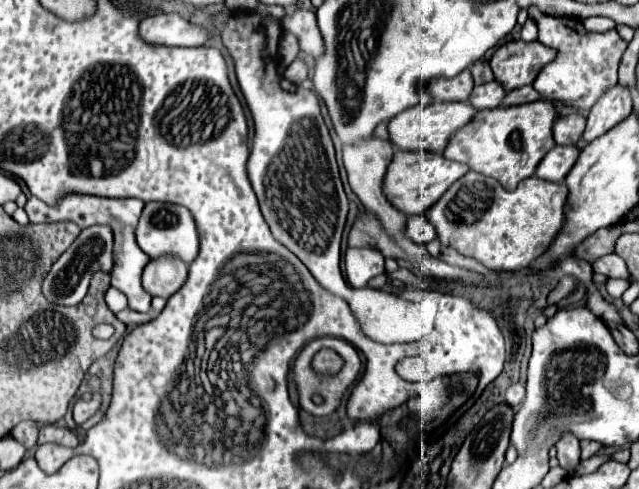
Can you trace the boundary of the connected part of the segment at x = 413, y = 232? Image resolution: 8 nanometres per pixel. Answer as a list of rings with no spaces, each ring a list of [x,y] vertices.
[[[411,215],[411,217],[407,217],[405,235],[407,235],[407,239],[415,241],[421,247],[425,247],[429,241],[433,241],[437,237],[435,227],[427,221],[425,215]]]

